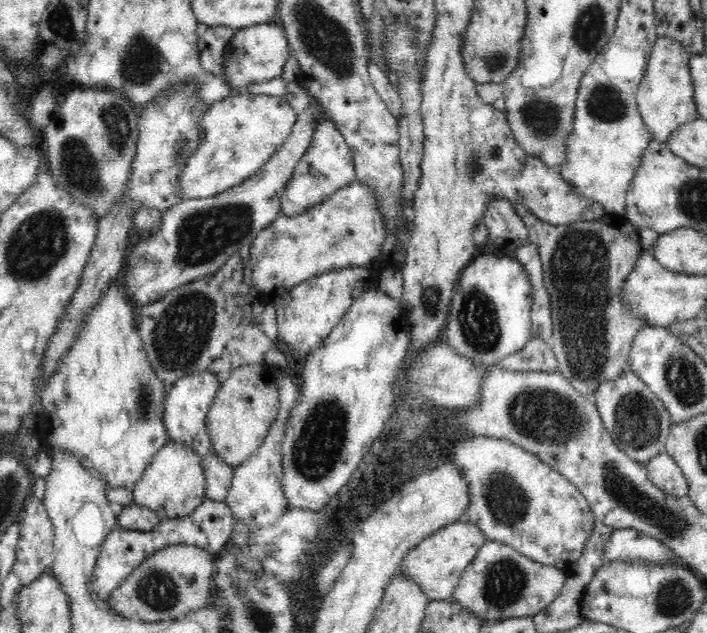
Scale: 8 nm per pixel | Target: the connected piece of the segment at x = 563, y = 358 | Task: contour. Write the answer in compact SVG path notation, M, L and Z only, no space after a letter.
M523 202L516 204L515 211L525 222L528 241L537 248L540 255L543 282L550 294L554 324L550 344L558 361L556 371L582 396L592 398L601 381L614 380L625 372L634 337L646 327L646 321L630 315L622 303L622 289L628 273L634 268L643 249L640 247L638 229L625 216L605 214L601 219L554 225L540 220Z

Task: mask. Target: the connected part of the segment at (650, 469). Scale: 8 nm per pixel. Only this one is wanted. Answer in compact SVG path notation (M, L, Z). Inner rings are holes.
M666 452L653 456L645 464L648 478L662 491L684 498L689 491L688 481L676 461Z

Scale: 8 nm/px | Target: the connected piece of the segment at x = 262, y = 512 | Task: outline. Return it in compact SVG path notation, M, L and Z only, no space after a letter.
M268 365L265 366L277 384L277 400L280 403L278 416L276 416L272 428L268 430L264 442L256 449L256 452L248 460L234 468L231 487L228 496L224 500L232 509L236 518L240 518L244 523L256 527L271 525L284 514L286 509L290 508L281 487L283 477L282 442L289 424L290 412L292 412L292 408L296 408L296 402L298 402L298 396L300 396L300 387L288 372L284 369L269 369Z

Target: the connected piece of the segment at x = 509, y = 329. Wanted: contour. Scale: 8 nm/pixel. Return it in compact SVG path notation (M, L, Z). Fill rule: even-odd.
M490 253L477 256L464 267L457 280L457 291L452 296L448 324L443 332L448 345L454 348L456 355L464 356L472 363L498 365L504 358L522 350L528 344L528 339L532 337L532 331L530 331L532 296L534 296L534 290L532 290L529 276L514 256L498 256Z

